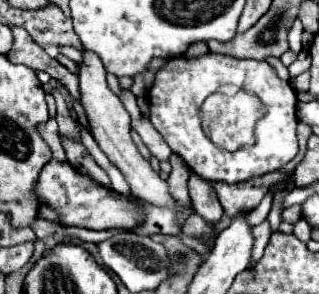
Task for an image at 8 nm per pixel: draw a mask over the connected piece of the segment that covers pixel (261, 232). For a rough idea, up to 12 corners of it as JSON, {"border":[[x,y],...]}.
{"border":[[268,220],[258,224],[254,232],[252,262],[260,260],[272,228]]}

